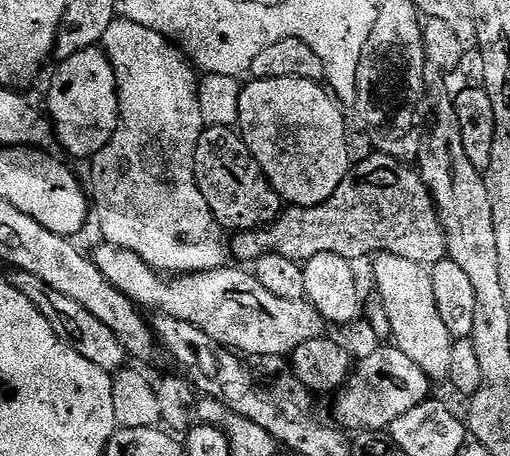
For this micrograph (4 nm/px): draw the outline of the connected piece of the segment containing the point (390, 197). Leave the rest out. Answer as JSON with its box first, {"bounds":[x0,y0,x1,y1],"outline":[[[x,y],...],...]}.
{"bounds":[229,154,447,269],"outline":[[[373,154],[351,166],[328,201],[315,207],[287,206],[266,227],[237,232],[229,240],[229,254],[250,265],[264,253],[280,253],[299,261],[320,253],[336,253],[351,261],[385,253],[416,261],[427,269],[447,258],[444,225],[421,171],[391,155]]]}

